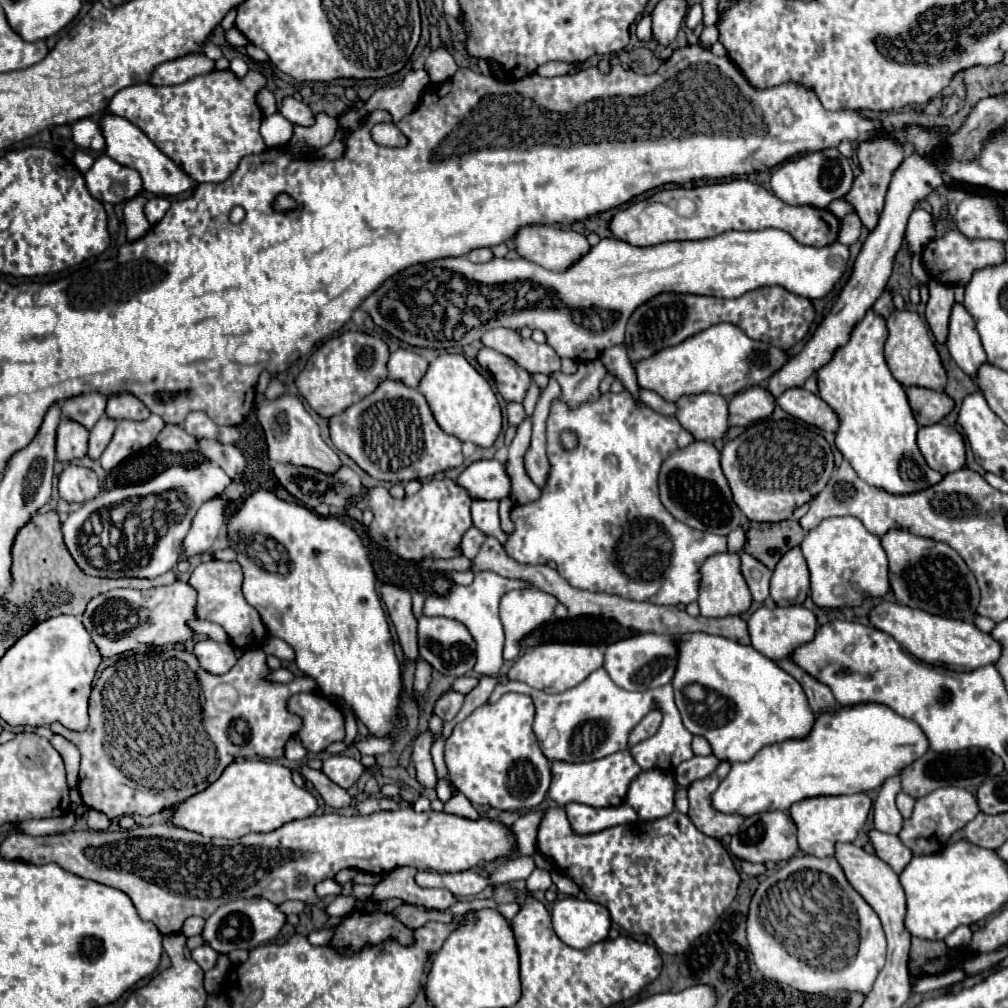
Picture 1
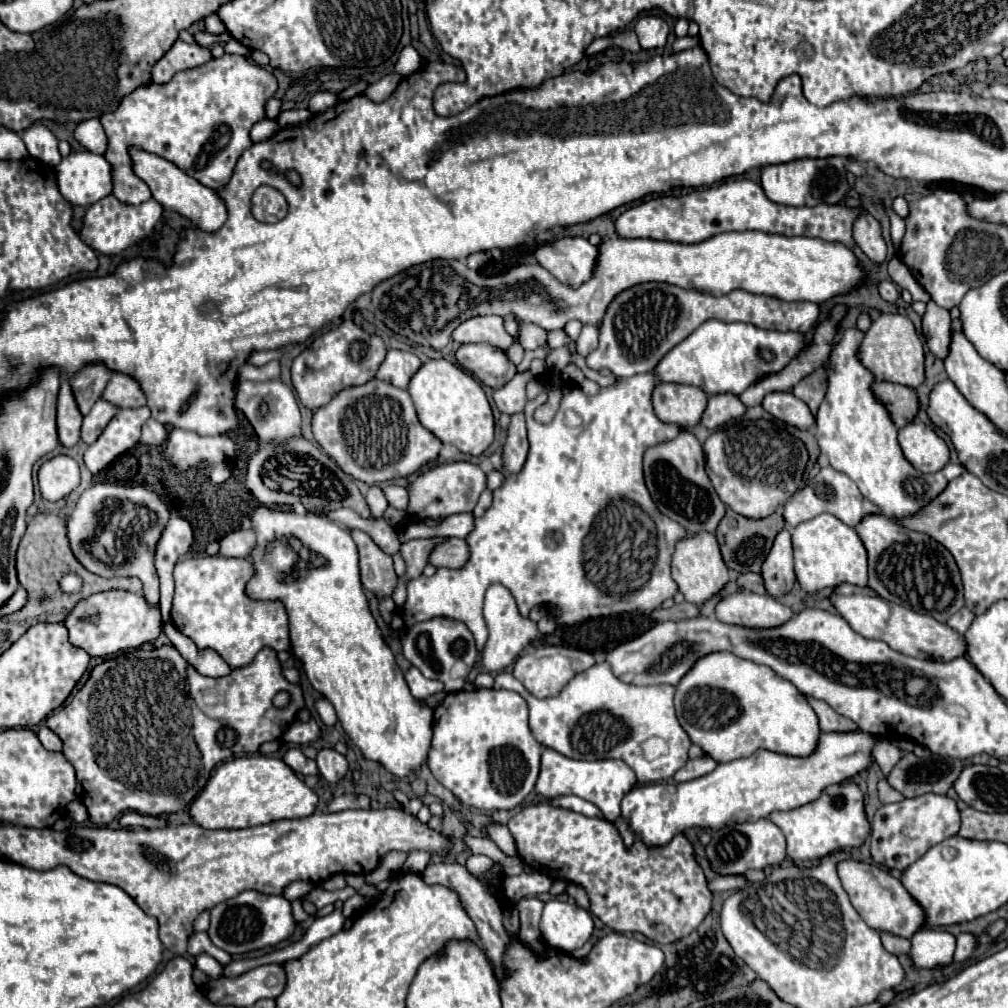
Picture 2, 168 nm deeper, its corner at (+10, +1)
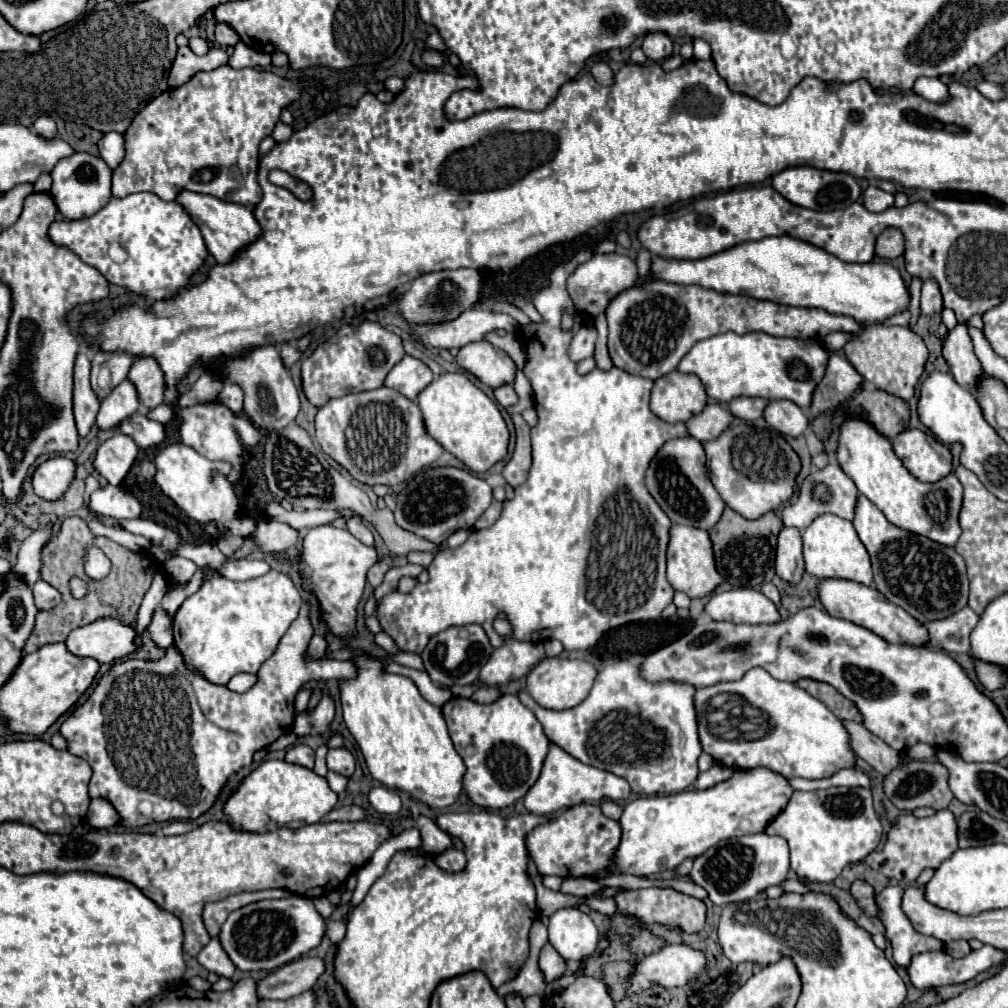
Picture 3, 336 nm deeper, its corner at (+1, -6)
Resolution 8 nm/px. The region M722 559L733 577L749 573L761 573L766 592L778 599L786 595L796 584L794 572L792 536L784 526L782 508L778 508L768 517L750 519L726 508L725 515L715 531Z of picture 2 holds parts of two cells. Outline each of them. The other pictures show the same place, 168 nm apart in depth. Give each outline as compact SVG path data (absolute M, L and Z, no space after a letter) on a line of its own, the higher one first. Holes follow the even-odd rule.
M726 508L725 515L719 523L718 529L715 531L715 537L719 544L722 559L725 566L729 568L729 572L733 577L749 573L760 573L763 561L767 558L775 536L784 529L784 518L782 515L782 508L778 508L768 517L760 519L750 519L743 517L739 513L735 513L733 509Z
M788 528L781 529L763 561L761 575L766 592L778 599L786 595L796 584L792 551L792 536Z

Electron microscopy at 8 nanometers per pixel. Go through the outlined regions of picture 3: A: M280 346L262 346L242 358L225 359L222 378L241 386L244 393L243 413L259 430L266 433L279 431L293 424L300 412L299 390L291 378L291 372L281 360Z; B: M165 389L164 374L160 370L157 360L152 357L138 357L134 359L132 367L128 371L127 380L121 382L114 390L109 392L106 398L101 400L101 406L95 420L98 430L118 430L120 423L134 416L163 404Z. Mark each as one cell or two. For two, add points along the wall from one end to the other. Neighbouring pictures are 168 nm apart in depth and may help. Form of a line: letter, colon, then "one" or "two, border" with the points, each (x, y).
A: one
B: two, border (127, 380), (135, 388), (139, 403), (144, 409)

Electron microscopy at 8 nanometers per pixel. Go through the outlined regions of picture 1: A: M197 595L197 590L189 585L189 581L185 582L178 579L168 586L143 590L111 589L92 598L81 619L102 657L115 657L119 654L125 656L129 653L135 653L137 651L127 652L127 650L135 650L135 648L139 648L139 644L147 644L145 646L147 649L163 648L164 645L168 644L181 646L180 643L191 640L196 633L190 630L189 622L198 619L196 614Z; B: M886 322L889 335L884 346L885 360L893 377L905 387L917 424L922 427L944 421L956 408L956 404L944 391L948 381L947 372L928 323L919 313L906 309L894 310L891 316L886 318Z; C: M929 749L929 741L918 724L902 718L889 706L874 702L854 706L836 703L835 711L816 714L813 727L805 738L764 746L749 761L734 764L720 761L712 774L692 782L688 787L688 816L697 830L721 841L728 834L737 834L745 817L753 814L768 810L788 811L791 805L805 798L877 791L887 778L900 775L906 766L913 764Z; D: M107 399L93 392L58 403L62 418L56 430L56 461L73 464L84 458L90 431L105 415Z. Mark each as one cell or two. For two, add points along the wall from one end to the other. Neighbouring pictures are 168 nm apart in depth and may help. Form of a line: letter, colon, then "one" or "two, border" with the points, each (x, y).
A: one
B: two, border (906, 389), (914, 385), (943, 391)
C: two, border (731, 764), (729, 771), (712, 792), (710, 801), (722, 812), (740, 813), (744, 817)
D: two, border (62, 417), (69, 417), (73, 421), (77, 421), (89, 431)

